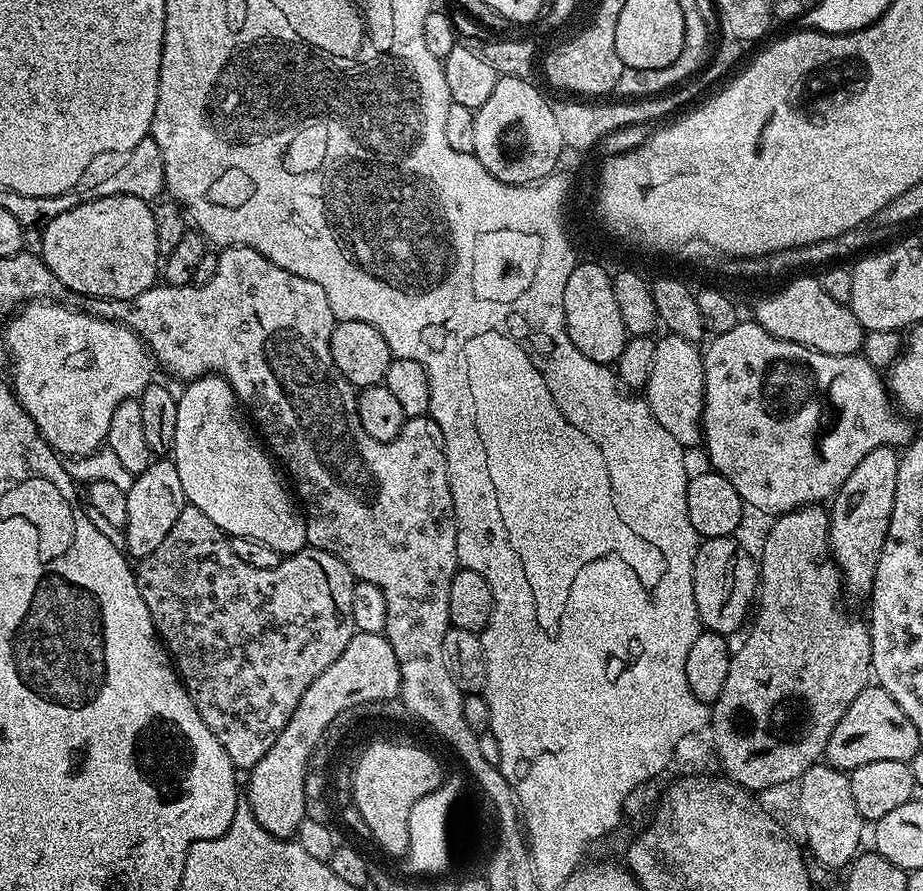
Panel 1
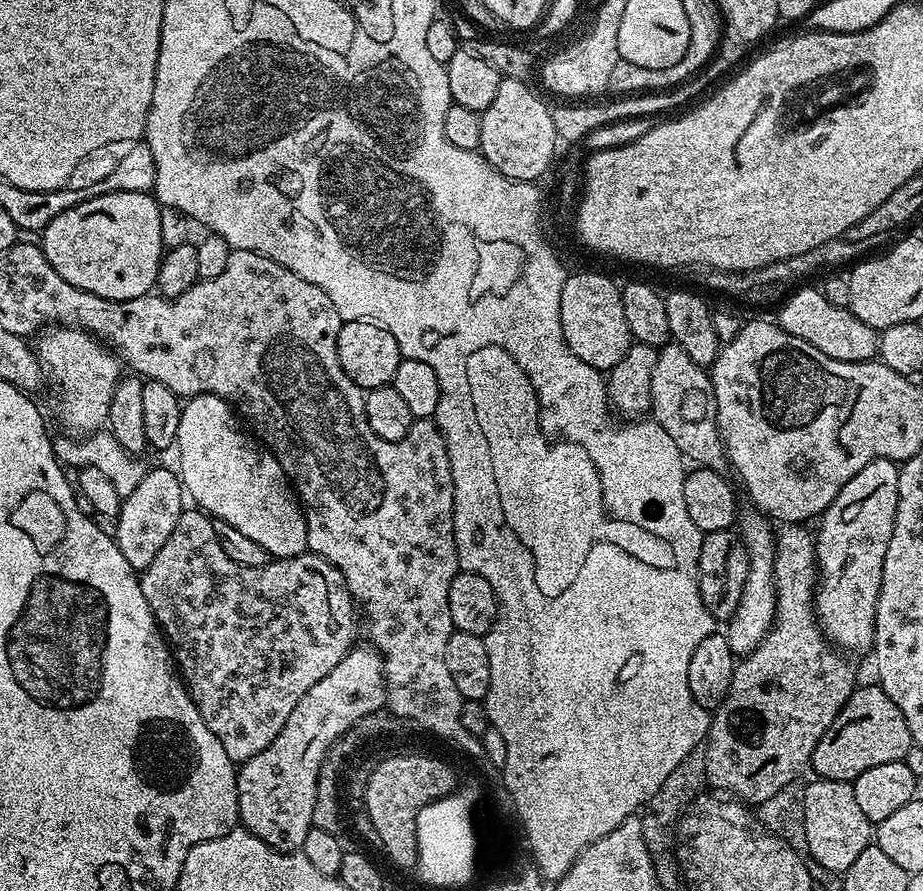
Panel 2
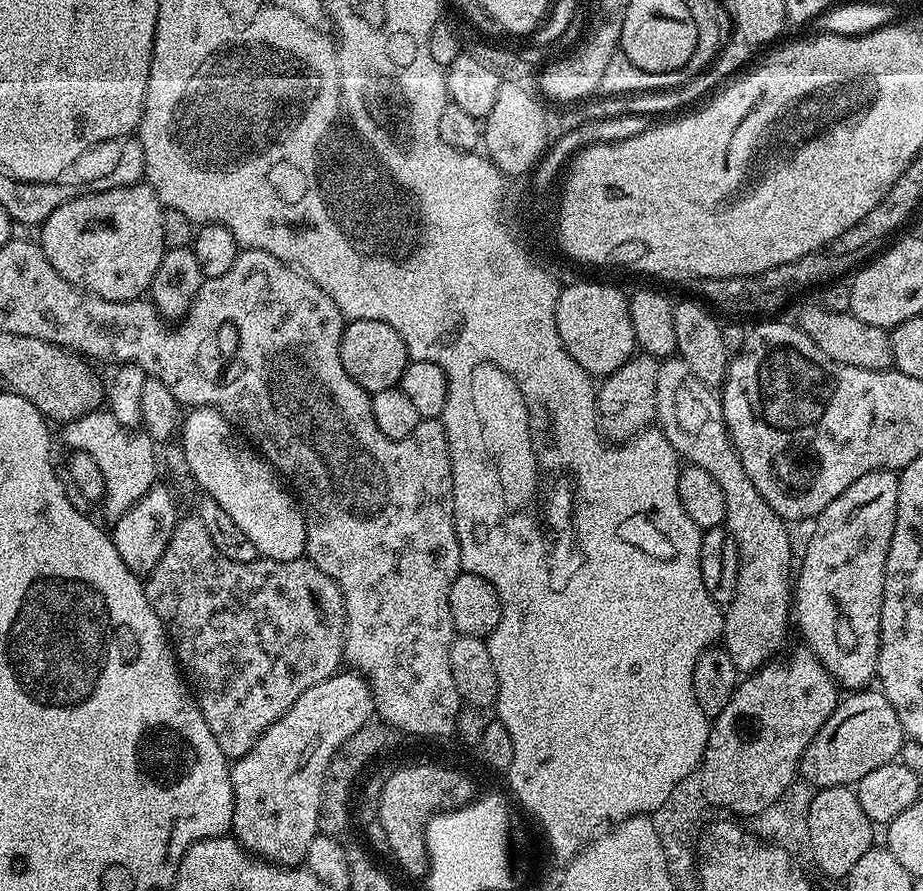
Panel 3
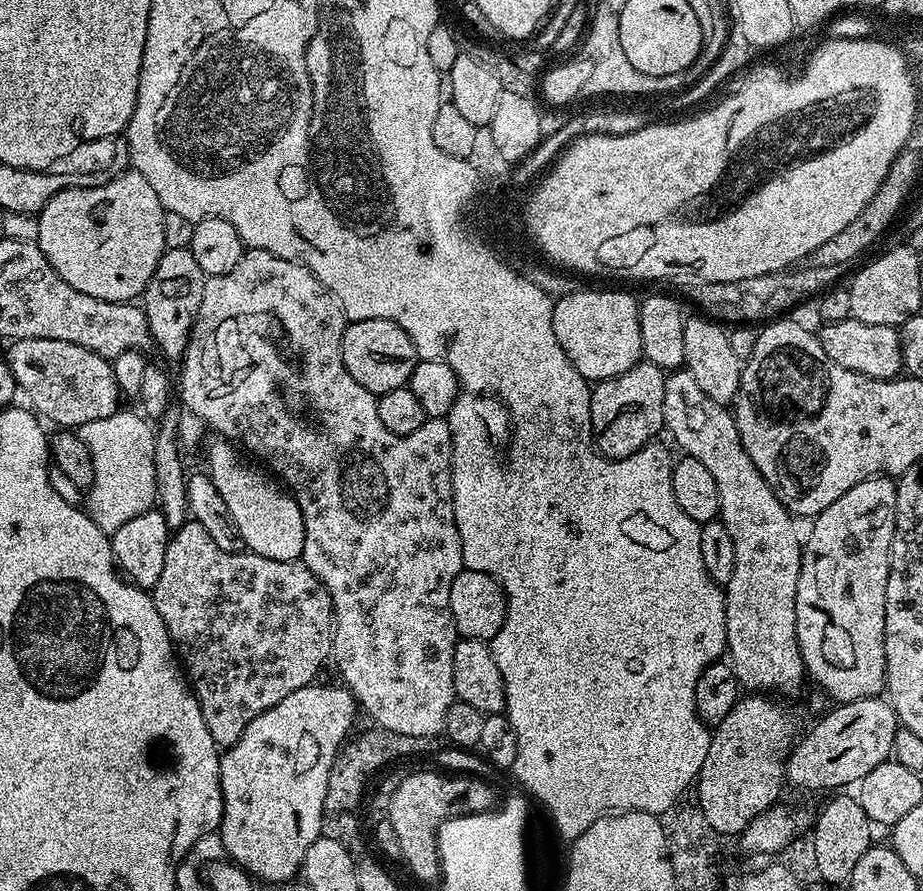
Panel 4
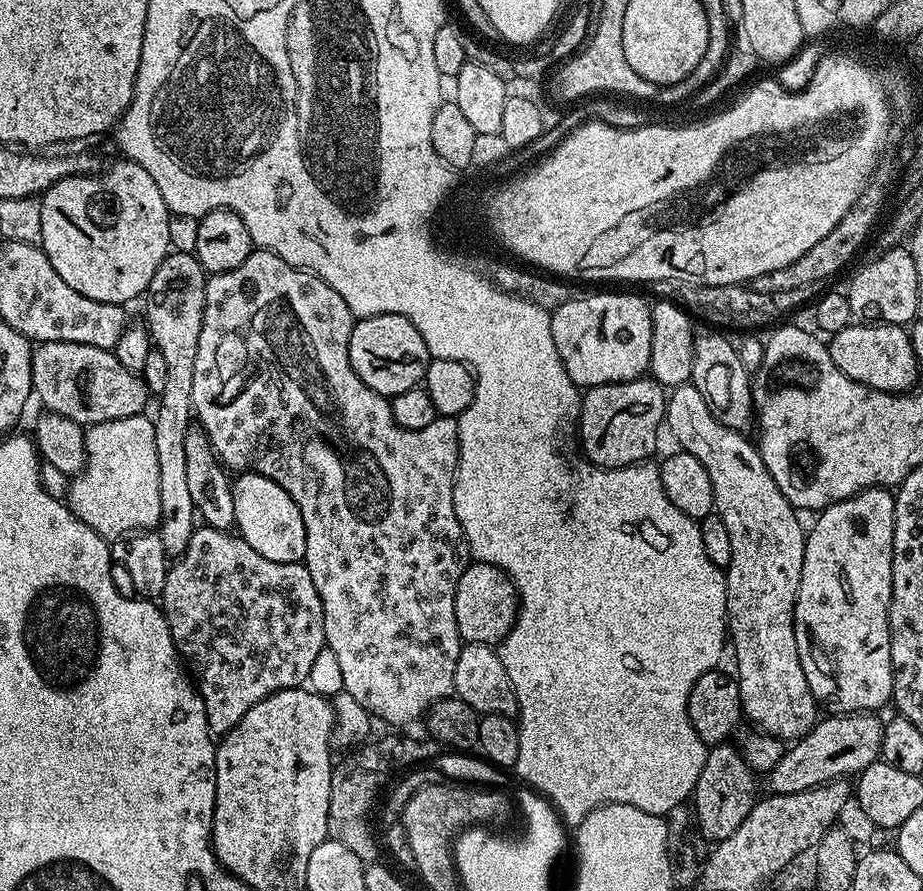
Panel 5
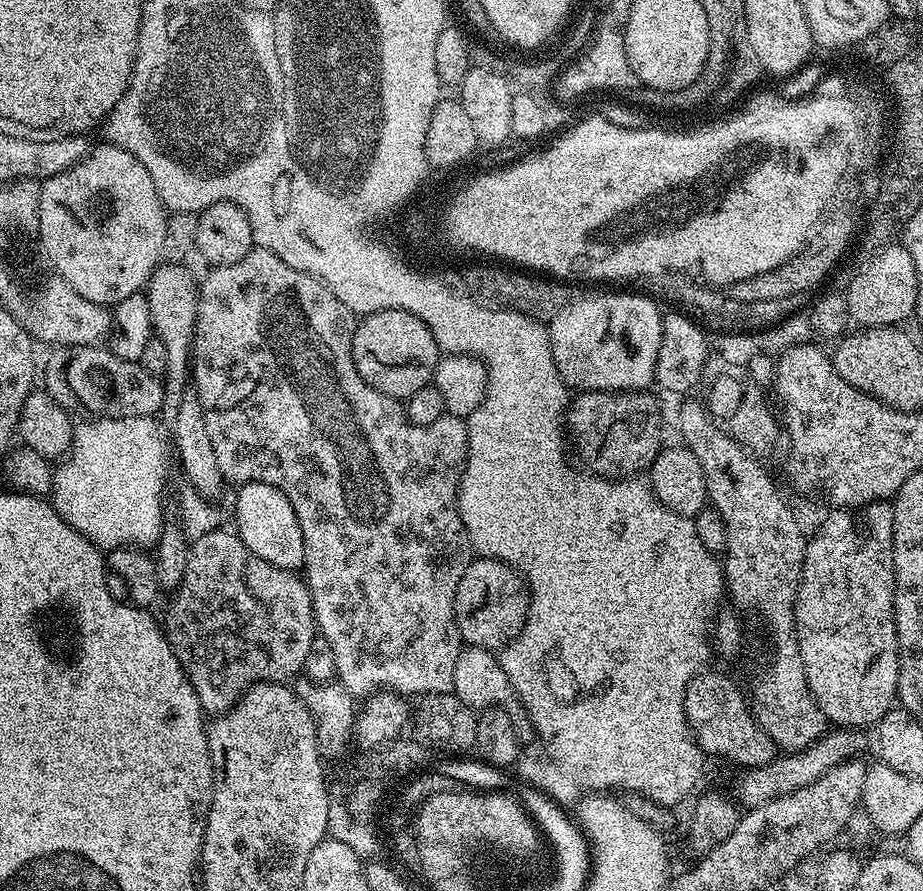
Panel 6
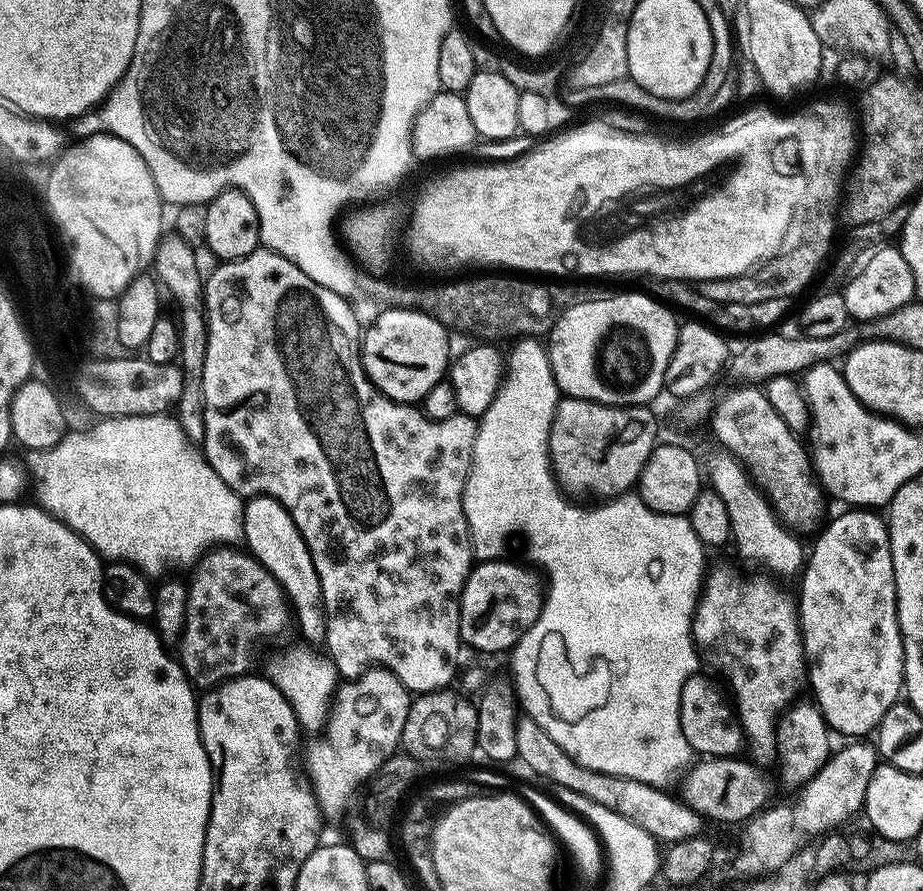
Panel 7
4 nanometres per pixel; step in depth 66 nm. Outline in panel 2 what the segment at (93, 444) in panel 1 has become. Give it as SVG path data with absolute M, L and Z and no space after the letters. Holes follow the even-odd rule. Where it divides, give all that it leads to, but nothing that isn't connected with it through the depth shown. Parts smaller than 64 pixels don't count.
M48 326L39 333L34 351L47 383L52 383L56 420L64 427L61 429L68 434L91 434L103 429L116 384L122 375L121 361L111 347L81 328Z

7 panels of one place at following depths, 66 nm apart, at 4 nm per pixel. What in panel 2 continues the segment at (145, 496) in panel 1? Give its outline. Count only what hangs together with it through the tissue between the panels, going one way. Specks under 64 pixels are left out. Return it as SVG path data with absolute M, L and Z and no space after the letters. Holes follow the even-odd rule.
M149 467L138 482L138 486L134 486L134 490L130 490L130 494L121 499L120 513L114 518L116 521L114 539L118 550L122 550L126 562L130 562L135 572L138 574L143 572L146 566L150 566L150 562L154 562L158 550L162 550L166 538L170 538L185 507L184 486L180 483L179 475L168 468Z

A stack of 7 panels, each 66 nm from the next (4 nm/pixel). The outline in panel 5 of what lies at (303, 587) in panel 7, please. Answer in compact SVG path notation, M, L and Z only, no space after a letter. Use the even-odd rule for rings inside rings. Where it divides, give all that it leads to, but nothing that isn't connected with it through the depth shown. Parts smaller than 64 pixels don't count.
M241 472L232 480L232 493L235 527L241 540L258 550L262 558L270 558L270 562L298 564L303 561L306 554L306 526L294 498L290 498L290 494L286 494L278 482L257 472Z

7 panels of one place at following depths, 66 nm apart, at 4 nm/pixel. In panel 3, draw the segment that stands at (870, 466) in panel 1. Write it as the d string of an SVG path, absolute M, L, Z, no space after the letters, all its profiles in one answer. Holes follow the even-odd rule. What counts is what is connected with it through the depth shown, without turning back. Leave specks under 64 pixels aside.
M881 470L871 472L862 478L858 478L858 482L854 482L850 486L846 486L846 490L842 490L842 494L838 494L838 498L834 498L834 502L830 502L830 506L826 506L826 510L822 510L819 516L815 517L814 525L816 529L812 532L812 537L808 540L808 545L804 548L804 557L799 557L798 571L794 576L794 624L800 627L800 632L804 635L803 643L809 652L813 652L822 662L822 666L831 676L836 679L837 685L844 690L860 690L865 686L873 683L876 676L876 663L878 662L878 650L880 649L880 615L882 614L882 602L884 601L884 575L886 574L886 558L890 554L890 542L894 534L894 522L896 521L896 507L898 506L898 486L900 481L897 473L892 470Z

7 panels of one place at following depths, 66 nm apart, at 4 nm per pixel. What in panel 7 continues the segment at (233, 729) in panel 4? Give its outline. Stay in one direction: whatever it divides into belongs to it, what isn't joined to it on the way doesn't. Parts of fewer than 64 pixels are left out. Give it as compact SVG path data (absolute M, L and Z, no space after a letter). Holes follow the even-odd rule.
M217 546L204 553L191 569L192 580L187 581L186 620L178 637L178 659L184 673L200 690L217 688L235 676L247 676L256 664L256 648L276 644L294 624L294 612L280 583L262 566L252 553L236 546Z

